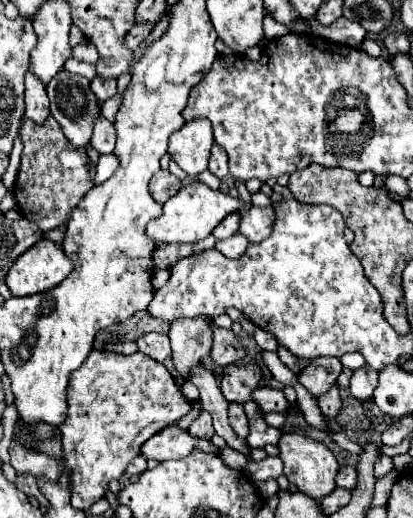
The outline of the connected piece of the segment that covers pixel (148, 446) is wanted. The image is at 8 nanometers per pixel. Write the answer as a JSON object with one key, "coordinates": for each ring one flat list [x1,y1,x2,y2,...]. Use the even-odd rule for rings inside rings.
{"coordinates":[[176,424,166,426,164,430,156,432,150,440,144,442,142,446,142,456,144,458,154,458,158,462,164,460,178,460,188,456,192,450,204,450,210,454,218,454,218,446,212,444,212,440,202,440,202,438,192,438,186,430,178,428]]}

